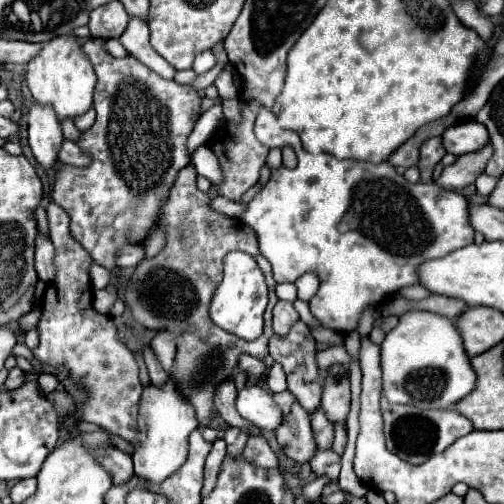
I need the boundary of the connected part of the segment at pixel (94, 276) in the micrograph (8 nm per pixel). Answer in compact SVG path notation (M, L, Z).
M91 263L89 277L94 290L105 289L107 283L109 283L109 279L111 279L111 275L101 265L97 265L97 263Z

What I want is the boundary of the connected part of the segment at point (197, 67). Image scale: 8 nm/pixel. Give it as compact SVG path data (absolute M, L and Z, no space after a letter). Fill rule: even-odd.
M205 51L205 53L201 53L199 57L195 57L195 63L193 63L191 69L195 71L195 75L201 75L201 73L209 71L213 65L215 65L215 55L213 55L213 51Z

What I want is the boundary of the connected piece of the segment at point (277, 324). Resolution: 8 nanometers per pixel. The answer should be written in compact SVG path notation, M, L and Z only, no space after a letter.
M279 301L273 309L273 329L277 335L287 335L291 325L299 319L293 303L289 301Z

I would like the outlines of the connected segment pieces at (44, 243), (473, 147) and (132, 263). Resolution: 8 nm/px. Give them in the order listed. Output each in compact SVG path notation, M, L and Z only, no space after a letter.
M39 231L35 239L35 271L45 283L53 279L53 243Z
M465 121L459 125L449 127L443 133L443 145L447 153L453 155L465 155L465 153L475 153L481 151L489 141L489 133L483 123L479 121Z
M125 245L117 252L117 265L122 268L135 267L145 256L144 248L139 245Z

